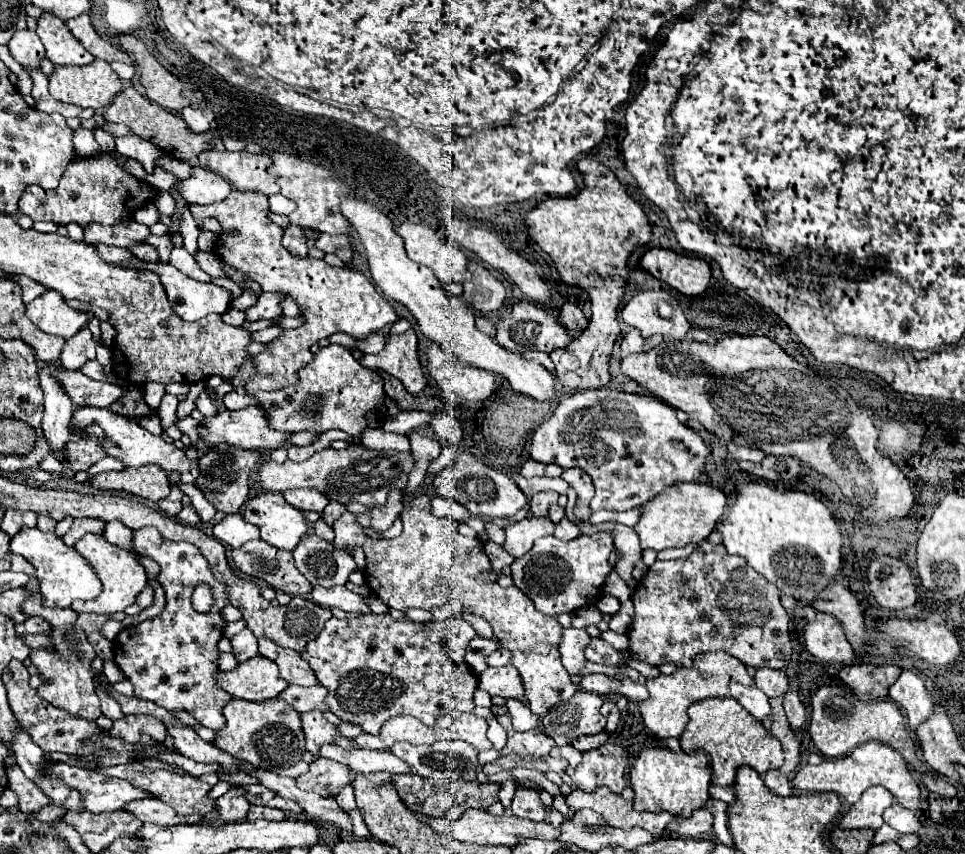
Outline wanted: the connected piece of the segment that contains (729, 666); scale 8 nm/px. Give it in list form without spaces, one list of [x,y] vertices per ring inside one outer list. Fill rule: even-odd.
[[[724,651],[696,655],[692,667],[678,667],[672,675],[660,673],[658,677],[648,679],[646,689],[648,689],[650,697],[646,701],[638,703],[644,725],[660,739],[680,737],[688,725],[688,713],[686,713],[688,707],[694,701],[702,701],[702,699],[710,699],[710,697],[728,697],[728,683],[730,681],[738,681],[742,685],[754,683],[746,665]]]

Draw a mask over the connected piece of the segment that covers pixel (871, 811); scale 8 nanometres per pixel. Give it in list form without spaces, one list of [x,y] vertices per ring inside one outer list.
[[[868,787],[862,793],[862,799],[854,803],[838,821],[838,827],[842,829],[878,829],[882,821],[884,809],[888,809],[892,803],[896,803],[894,795],[886,791],[884,787]]]

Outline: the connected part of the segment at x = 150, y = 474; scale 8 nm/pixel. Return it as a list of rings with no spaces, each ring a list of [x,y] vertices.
[[[156,465],[144,467],[124,467],[122,471],[100,473],[92,481],[94,489],[100,491],[126,491],[136,497],[144,497],[148,501],[160,501],[168,495],[170,483],[168,473]]]

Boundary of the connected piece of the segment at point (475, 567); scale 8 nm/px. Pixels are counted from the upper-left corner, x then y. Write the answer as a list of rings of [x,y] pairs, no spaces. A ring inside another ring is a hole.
[[[416,495],[414,499],[406,501],[400,519],[404,525],[400,537],[376,541],[364,535],[352,513],[342,513],[342,517],[332,525],[336,533],[334,545],[340,549],[350,547],[350,551],[354,551],[358,545],[364,549],[366,581],[370,589],[394,609],[404,611],[416,607],[430,610],[443,606],[450,597],[456,597],[474,615],[484,617],[500,645],[512,653],[512,665],[518,669],[524,681],[524,697],[528,699],[532,713],[542,715],[552,705],[570,699],[576,693],[576,687],[572,685],[570,675],[560,661],[558,641],[564,627],[556,621],[556,617],[542,615],[534,603],[514,585],[502,589],[498,583],[478,583],[474,575],[490,569],[490,561],[484,555],[482,543],[474,537],[460,535],[456,521],[434,517],[430,513],[430,497]]]

